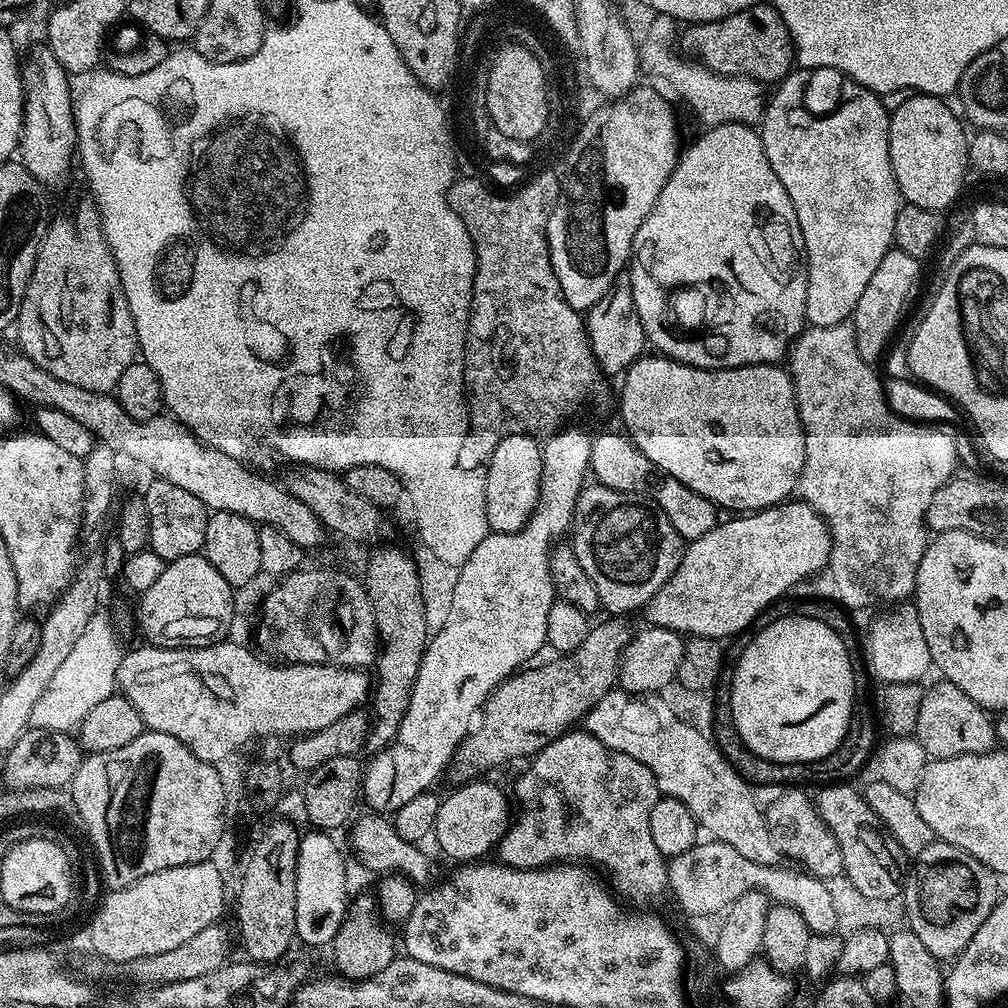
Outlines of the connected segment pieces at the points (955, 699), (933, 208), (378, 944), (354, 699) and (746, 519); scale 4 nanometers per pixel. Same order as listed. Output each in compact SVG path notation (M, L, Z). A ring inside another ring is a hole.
M943 678L924 689L922 706L914 733L916 741L932 760L958 758L959 755L982 755L997 747L996 725L989 709L974 702L970 694L958 690L954 682ZM988 715L990 715L988 717Z
M915 94L888 117L890 162L901 197L909 204L922 206L922 210L938 213L959 198L964 175L970 172L969 133L964 133L961 117L944 104L941 97Z
M371 891L364 892L361 896L353 895L347 916L330 945L332 960L336 963L335 971L346 980L365 980L378 974L378 970L390 966L390 962L398 955L398 940L397 937L396 940L392 937L390 929L392 928L382 919L377 897Z
M225 638L218 644L201 648L143 646L133 652L125 651L116 675L119 695L125 696L134 710L142 714L147 731L178 738L178 742L185 744L194 755L214 765L219 765L220 760L234 755L243 744L259 736L306 736L338 722L338 718L369 703L370 676L367 671L325 663L281 663L277 666L261 658L251 647L248 649L244 644L231 644L230 641Z
M787 500L761 512L728 519L732 520L717 523L714 530L707 531L685 547L678 570L642 610L644 622L649 627L670 629L683 636L724 640L726 636L750 628L766 606L783 599L788 590L827 567L832 549L830 530L823 518L804 501Z

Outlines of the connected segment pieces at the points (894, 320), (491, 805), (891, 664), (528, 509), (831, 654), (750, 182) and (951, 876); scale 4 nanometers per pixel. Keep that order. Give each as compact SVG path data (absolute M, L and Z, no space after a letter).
M894 246L888 251L886 258L882 258L878 270L874 270L862 298L858 298L858 306L854 306L850 323L854 330L858 354L862 354L867 364L875 365L876 359L880 360L889 351L898 332L896 327L904 316L904 307L907 306L908 299L920 280L920 264L921 261L917 257L906 254L901 248Z
M477 778L461 783L438 806L438 818L434 829L434 841L449 856L452 862L476 862L493 851L506 834L510 823L508 800L496 784L487 784L487 779Z
M901 602L889 607L868 628L866 636L866 663L868 671L877 681L920 682L925 678L928 668L933 667L932 648L926 646L926 634L922 622L918 622L918 610L915 603Z
M514 434L498 442L492 459L486 465L488 473L482 476L486 482L486 518L492 516L492 523L488 525L491 531L510 534L524 529L540 503L543 457L541 445L535 436Z
M783 616L778 622L770 622L770 626L759 629L757 636L740 652L740 657L734 661L734 678L732 679L732 709L734 710L734 726L738 726L738 734L742 734L742 742L754 750L762 758L770 758L774 762L794 762L795 764L810 764L813 760L821 760L830 755L846 738L846 730L850 726L852 710L856 704L856 683L852 672L852 663L848 657L846 646L838 634L826 622L818 622L814 618L801 616Z
M714 125L702 132L704 133L689 148L687 145L681 151L666 186L662 186L662 194L658 194L658 202L654 202L654 210L650 210L646 222L638 226L638 234L632 243L630 275L638 318L644 327L647 343L651 347L653 344L656 347L653 349L659 355L667 356L670 360L695 368L741 368L751 364L780 364L787 357L790 345L806 327L804 311L808 262L804 254L802 230L798 226L798 214L794 214L790 194L786 194L786 186L778 182L778 174L774 174L774 166L770 166L766 158L759 131L753 125Z
M939 840L915 857L913 864L902 891L907 925L936 959L953 959L992 913L1000 897L999 879L987 865L966 851Z

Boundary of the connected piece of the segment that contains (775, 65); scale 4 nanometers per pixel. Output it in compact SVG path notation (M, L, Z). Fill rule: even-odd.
M768 2L738 10L738 14L730 14L714 22L689 24L679 33L678 44L685 53L693 52L688 54L710 71L720 75L744 76L764 86L775 85L794 68L792 39L786 30L786 22L778 9Z

